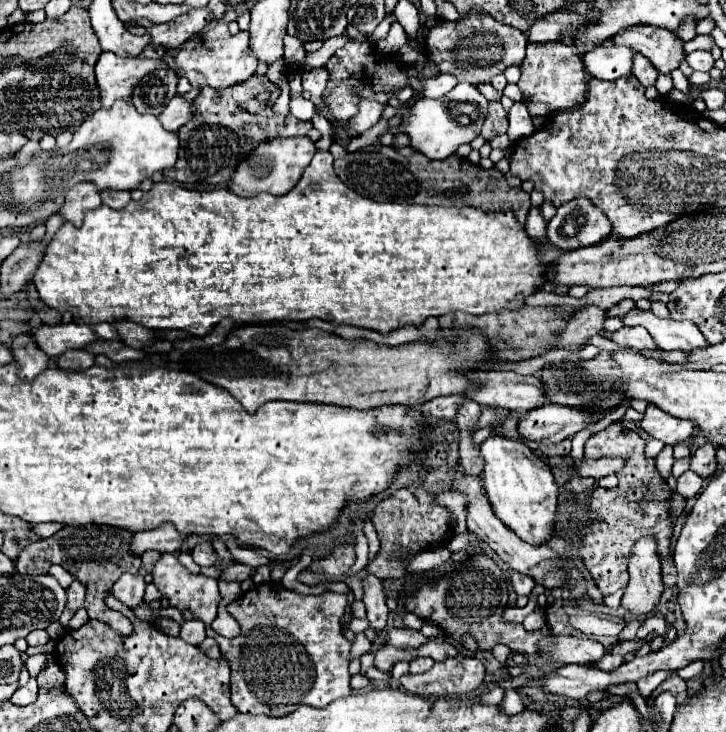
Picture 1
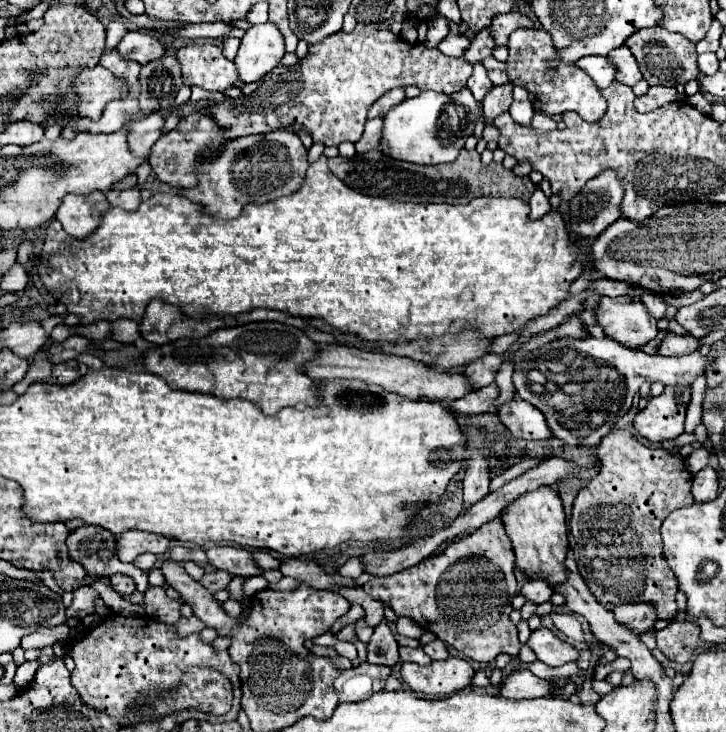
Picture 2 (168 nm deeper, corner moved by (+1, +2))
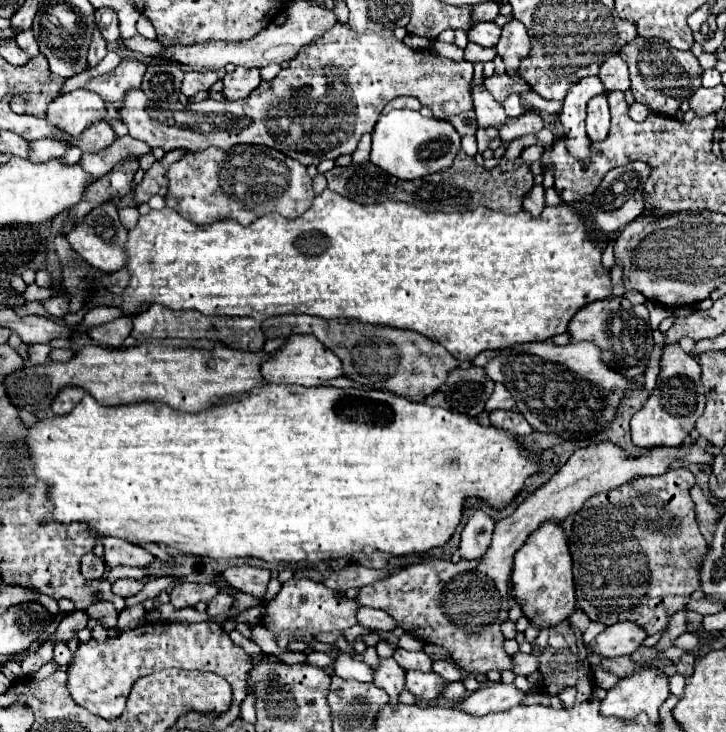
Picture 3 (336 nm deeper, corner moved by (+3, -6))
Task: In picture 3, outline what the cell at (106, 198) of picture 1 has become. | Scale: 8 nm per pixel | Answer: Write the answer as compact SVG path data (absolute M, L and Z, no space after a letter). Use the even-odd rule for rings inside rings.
M127 206L127 208L119 208L119 218L123 222L123 226L127 230L131 230L135 224L137 224L137 218L139 218L139 212L135 206Z

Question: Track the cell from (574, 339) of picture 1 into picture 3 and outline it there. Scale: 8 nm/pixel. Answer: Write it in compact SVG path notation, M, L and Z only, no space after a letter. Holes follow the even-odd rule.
M473 366L469 370L455 368L441 390L445 392L447 402L455 412L479 416L483 412L485 400L493 392L493 386L495 384L489 382L485 368Z

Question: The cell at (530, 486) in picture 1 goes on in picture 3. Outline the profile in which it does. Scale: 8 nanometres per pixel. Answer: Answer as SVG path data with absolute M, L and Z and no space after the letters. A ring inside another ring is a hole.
M545 520L531 532L527 542L517 550L513 564L513 596L521 604L523 614L537 626L555 626L569 618L575 610L575 586L573 586L573 562L565 542L565 534L559 522Z

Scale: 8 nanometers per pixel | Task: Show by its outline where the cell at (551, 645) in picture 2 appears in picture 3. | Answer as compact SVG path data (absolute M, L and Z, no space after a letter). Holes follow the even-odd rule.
M517 652L517 654L513 656L513 660L515 660L515 668L513 668L515 674L529 676L529 674L533 674L535 670L539 670L539 660L537 660L537 656L533 656L533 654Z

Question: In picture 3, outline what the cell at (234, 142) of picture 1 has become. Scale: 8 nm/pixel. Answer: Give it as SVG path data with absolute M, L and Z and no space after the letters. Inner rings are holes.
M175 148L175 150L169 150L161 160L157 160L147 172L145 172L145 178L141 180L141 184L137 186L135 190L135 202L141 204L141 202L147 202L151 198L151 194L161 194L165 196L167 194L167 188L169 188L169 180L167 180L167 170L173 162L181 160L181 156L185 156L187 150L183 148Z

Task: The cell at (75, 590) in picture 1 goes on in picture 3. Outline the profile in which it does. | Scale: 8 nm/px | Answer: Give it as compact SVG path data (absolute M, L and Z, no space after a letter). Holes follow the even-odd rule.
M103 600L93 602L85 612L89 618L103 622L107 628L117 628L117 610L113 608L111 602L103 602Z

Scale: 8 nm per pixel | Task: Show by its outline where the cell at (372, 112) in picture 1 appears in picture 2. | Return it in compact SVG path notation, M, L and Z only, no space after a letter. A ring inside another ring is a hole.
M393 88L391 92L383 94L371 108L369 108L369 118L377 118L377 116L385 116L389 112L391 106L399 104L401 100L405 100L405 88Z

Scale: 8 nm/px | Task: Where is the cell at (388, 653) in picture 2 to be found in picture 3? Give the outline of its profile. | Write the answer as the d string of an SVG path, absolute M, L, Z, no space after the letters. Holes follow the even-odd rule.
M393 656L379 658L379 666L373 670L373 682L389 694L391 704L397 704L397 694L405 686L405 670L395 664Z

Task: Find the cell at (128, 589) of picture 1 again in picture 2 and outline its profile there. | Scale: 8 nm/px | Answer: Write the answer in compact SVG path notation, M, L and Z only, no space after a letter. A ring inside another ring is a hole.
M113 574L109 580L111 580L111 586L119 594L133 594L135 592L135 582L129 576L125 576L125 574Z

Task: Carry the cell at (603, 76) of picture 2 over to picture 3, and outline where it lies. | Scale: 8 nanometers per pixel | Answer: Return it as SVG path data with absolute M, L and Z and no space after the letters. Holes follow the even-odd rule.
M587 76L575 82L563 100L559 120L565 128L565 136L569 138L567 146L571 148L571 154L575 158L587 158L587 148L591 140L585 134L585 106L591 96L603 94L603 90L605 88L599 76Z

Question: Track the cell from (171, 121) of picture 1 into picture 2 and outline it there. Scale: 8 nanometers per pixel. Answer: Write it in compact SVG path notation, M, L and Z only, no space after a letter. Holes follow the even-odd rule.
M151 114L147 118L129 124L129 150L133 156L149 156L151 146L159 140L165 120L161 114Z

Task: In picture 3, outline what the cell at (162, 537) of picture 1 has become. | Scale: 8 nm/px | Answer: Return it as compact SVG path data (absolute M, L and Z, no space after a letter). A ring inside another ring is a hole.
M103 540L105 548L105 564L109 568L115 566L149 566L155 556L147 552L143 546L137 546L127 540Z

